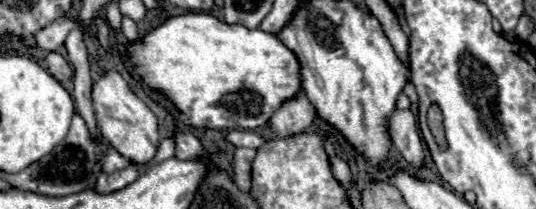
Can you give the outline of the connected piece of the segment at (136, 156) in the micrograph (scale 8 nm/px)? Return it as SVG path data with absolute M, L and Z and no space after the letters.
M108 69L100 75L98 81L92 83L92 105L102 137L110 141L110 145L118 153L122 153L134 163L148 163L156 155L160 141L156 115L134 95L134 91L128 87L128 83L118 71Z

